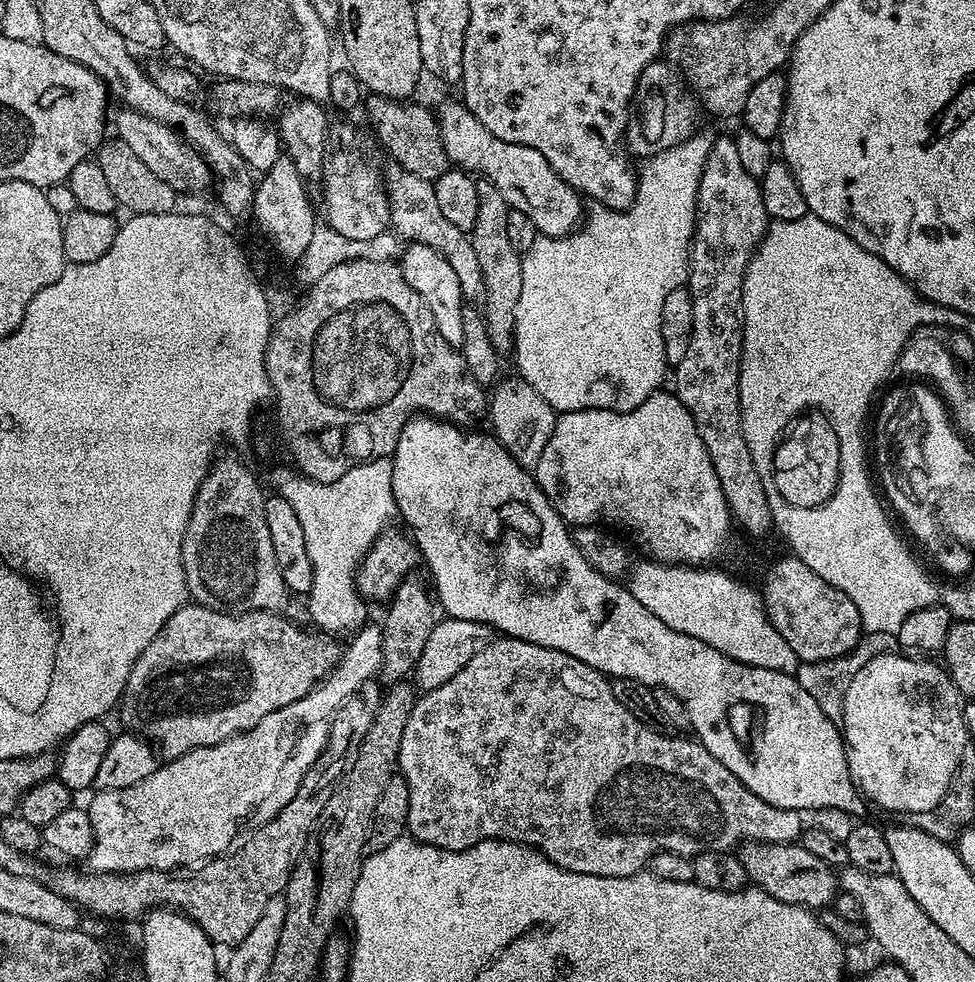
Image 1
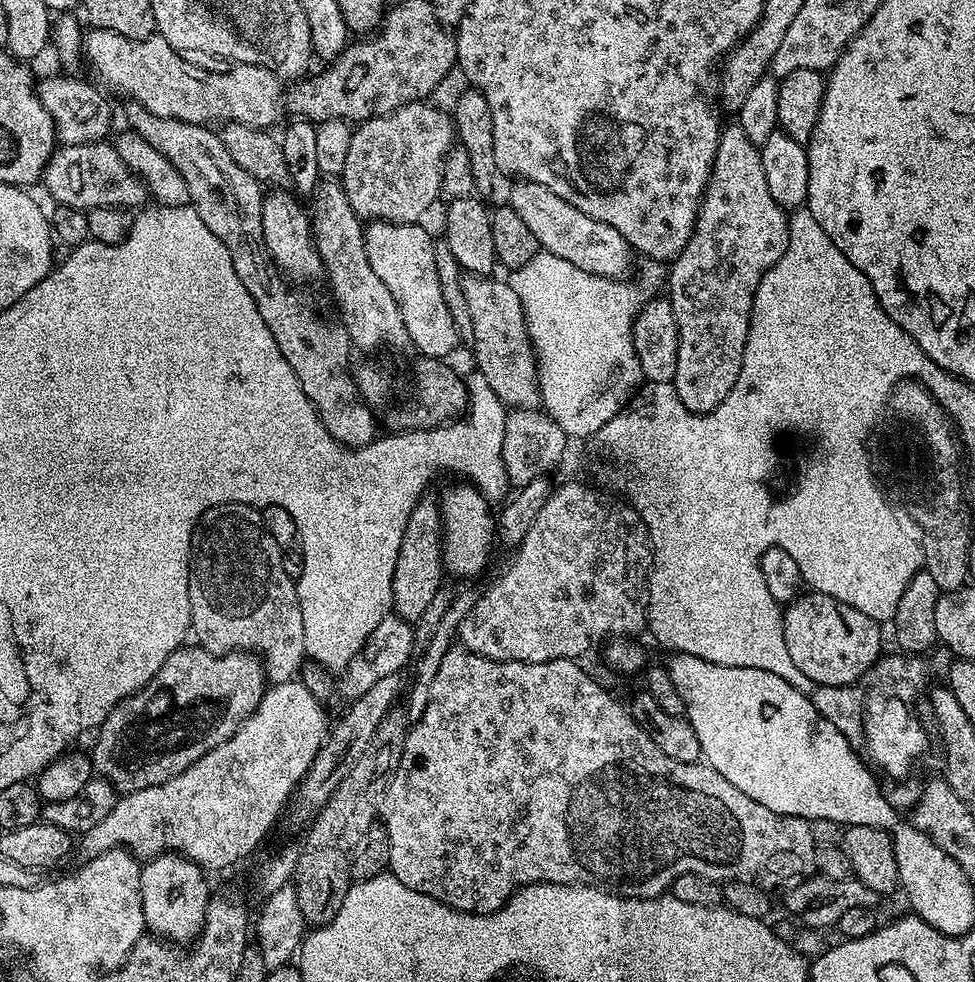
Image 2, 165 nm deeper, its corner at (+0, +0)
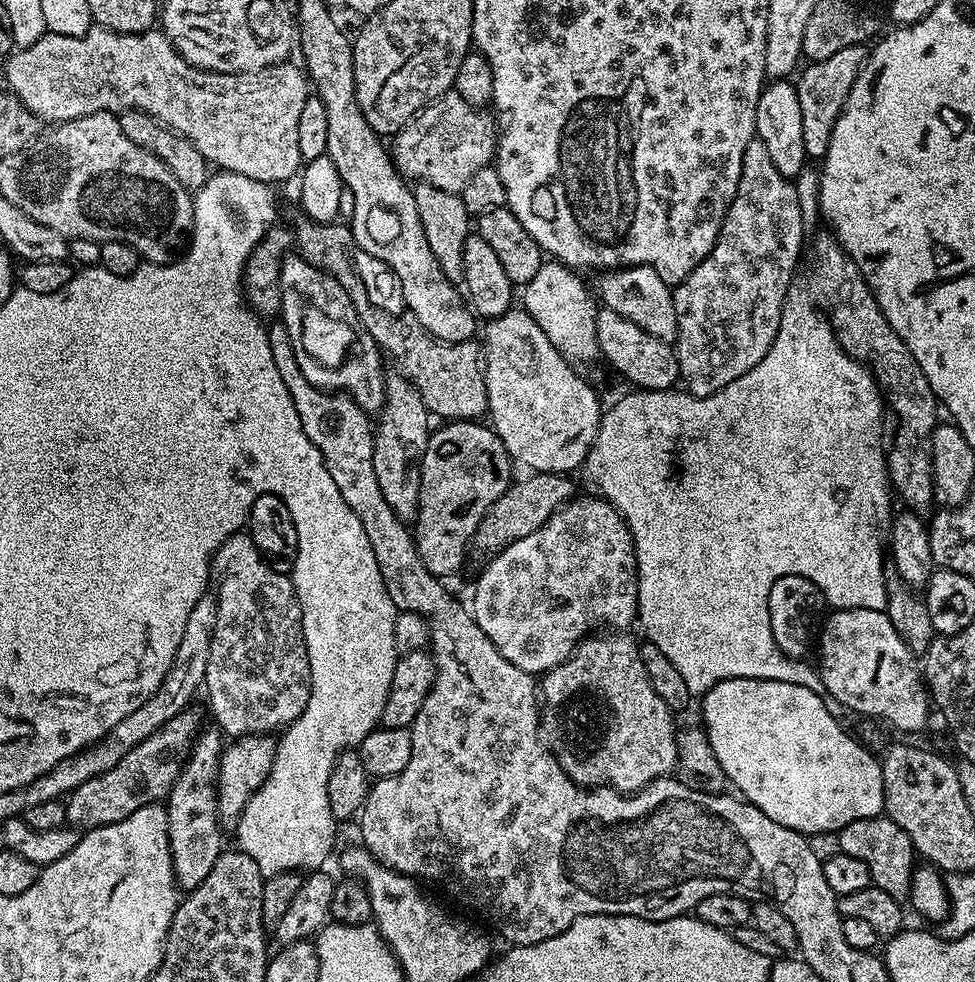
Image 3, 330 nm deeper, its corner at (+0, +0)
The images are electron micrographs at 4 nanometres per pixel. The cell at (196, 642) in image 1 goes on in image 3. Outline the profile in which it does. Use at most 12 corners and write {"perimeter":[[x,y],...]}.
{"perimeter":[[177,714],[66,800],[81,829],[167,797],[200,716]]}

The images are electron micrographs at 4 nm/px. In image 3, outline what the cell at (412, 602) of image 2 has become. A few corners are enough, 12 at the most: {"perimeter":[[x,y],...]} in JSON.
{"perimeter":[[454,420],[418,461],[414,539],[437,578],[463,566],[514,480],[487,423]]}

